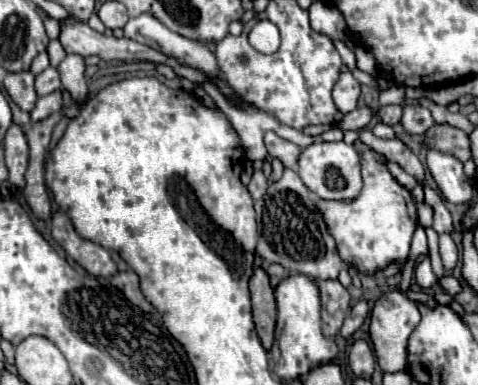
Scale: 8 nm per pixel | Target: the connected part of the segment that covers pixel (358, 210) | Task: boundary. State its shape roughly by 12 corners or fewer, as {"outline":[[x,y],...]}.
{"outline":[[361,141],[361,193],[317,199],[347,265],[405,265],[411,193]]}

